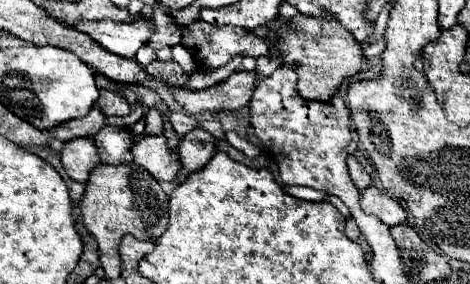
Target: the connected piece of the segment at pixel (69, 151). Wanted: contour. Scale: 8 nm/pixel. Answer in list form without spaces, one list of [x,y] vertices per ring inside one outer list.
[[[77,138],[69,140],[61,150],[61,164],[67,170],[69,178],[73,178],[79,184],[85,184],[91,170],[99,164],[99,154],[95,150],[93,140],[89,138]]]

